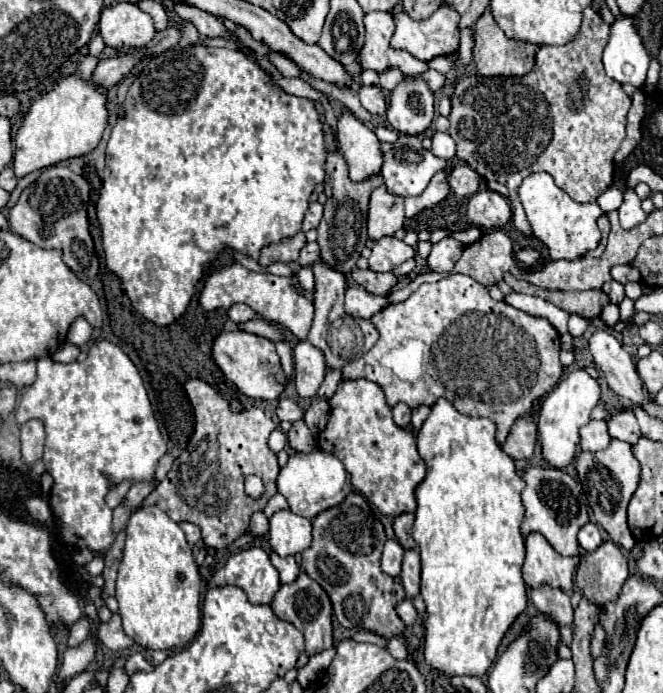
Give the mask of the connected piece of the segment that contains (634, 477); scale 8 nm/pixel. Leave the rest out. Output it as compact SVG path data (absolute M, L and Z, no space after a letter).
M612 440L606 450L580 452L576 456L576 470L580 476L582 488L588 496L594 520L608 532L612 542L620 544L624 550L632 550L636 540L630 534L628 524L626 524L626 508L628 508L632 494L638 488L640 470L642 470L636 456L632 454L632 444L622 442L622 440Z

